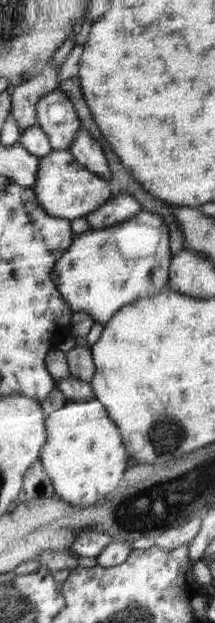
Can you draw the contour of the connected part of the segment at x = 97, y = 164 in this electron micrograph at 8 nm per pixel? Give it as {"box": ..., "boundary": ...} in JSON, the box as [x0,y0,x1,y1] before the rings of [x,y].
{"box":[69,128,112,181],"boundary":[[[81,128],[69,150],[73,152],[79,164],[83,164],[91,172],[95,172],[110,181],[112,172],[108,166],[108,159],[104,155],[104,149],[98,141],[92,139],[88,130]]]}

